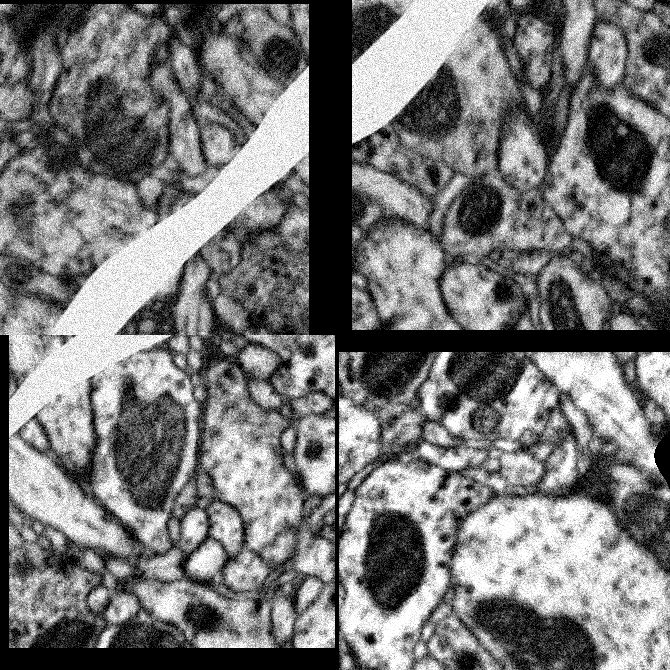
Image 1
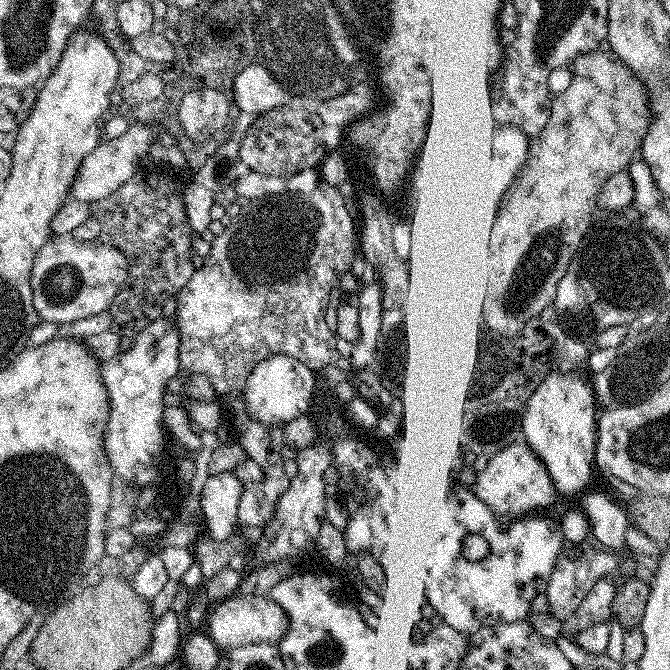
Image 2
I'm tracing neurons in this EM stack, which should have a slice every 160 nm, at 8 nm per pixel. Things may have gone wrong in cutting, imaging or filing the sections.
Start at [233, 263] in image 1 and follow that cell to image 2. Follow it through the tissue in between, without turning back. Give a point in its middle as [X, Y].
[282, 142]

